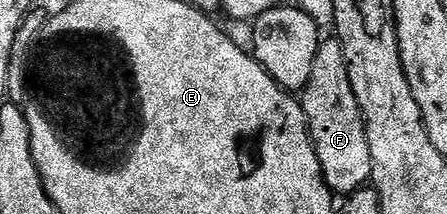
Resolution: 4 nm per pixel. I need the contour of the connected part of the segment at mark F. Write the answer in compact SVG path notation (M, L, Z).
M336 38L323 39L316 50L316 59L312 61L312 74L306 87L300 93L300 103L306 115L306 124L310 127L310 137L314 139L316 158L320 158L320 170L331 192L345 198L351 192L367 187L371 183L372 150L368 150L366 124L362 121L362 111L352 94L352 82L348 82L348 62L344 62L344 50Z

